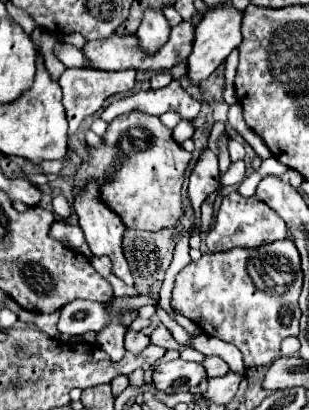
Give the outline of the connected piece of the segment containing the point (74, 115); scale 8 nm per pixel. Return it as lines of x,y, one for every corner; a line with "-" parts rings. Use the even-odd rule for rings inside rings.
65,68
65,72
59,78
59,84
63,88
63,106
67,112
67,122
69,122
69,136
73,136
79,128
79,124
95,114
103,102
119,92
129,92
135,86
135,70
123,70
123,72
105,72
105,70
95,70
95,68

